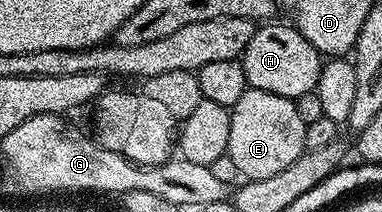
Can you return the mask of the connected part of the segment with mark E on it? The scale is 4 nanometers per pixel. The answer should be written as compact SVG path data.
M265 91L244 92L239 103L230 109L230 141L227 155L234 157L241 176L248 179L265 179L274 173L282 173L290 161L294 161L305 150L304 129L306 124L298 117L295 102Z

